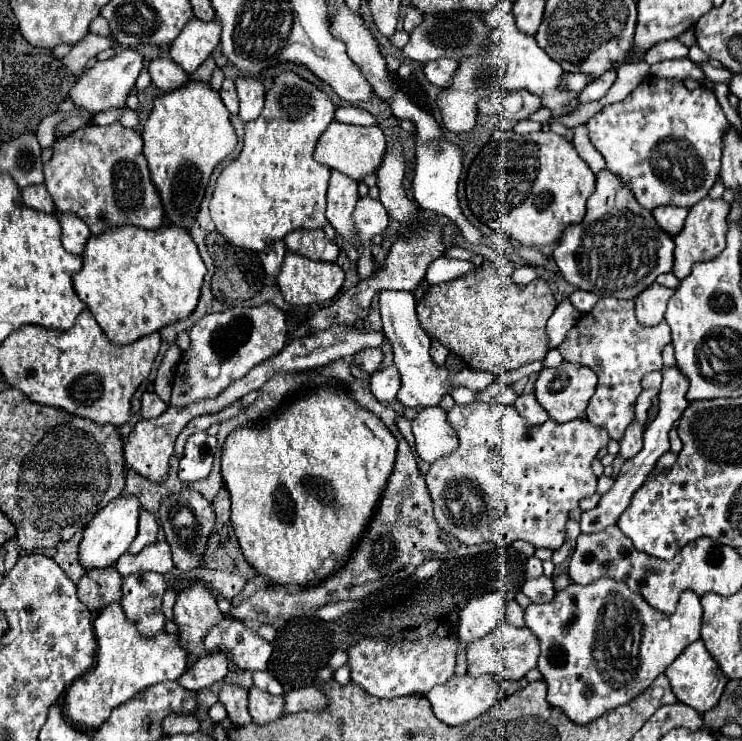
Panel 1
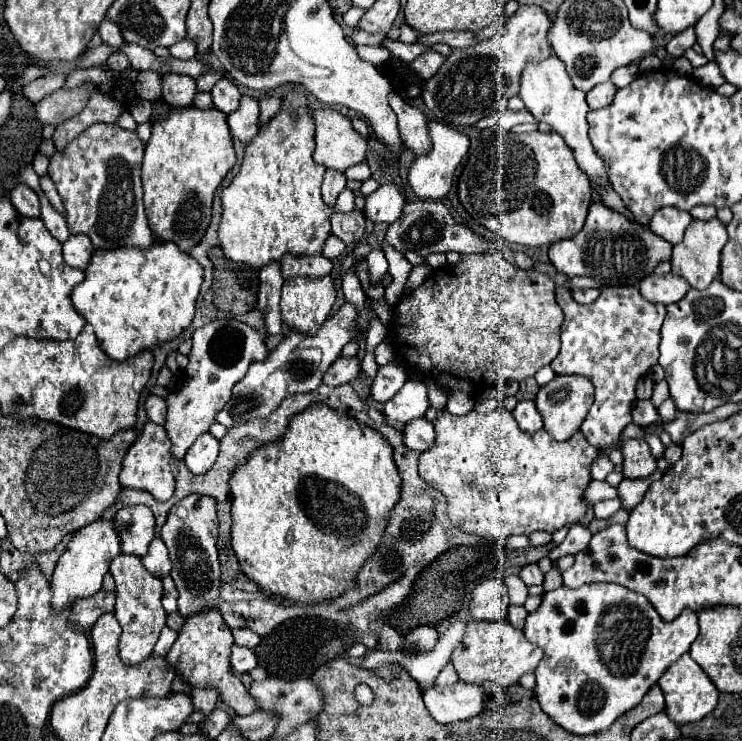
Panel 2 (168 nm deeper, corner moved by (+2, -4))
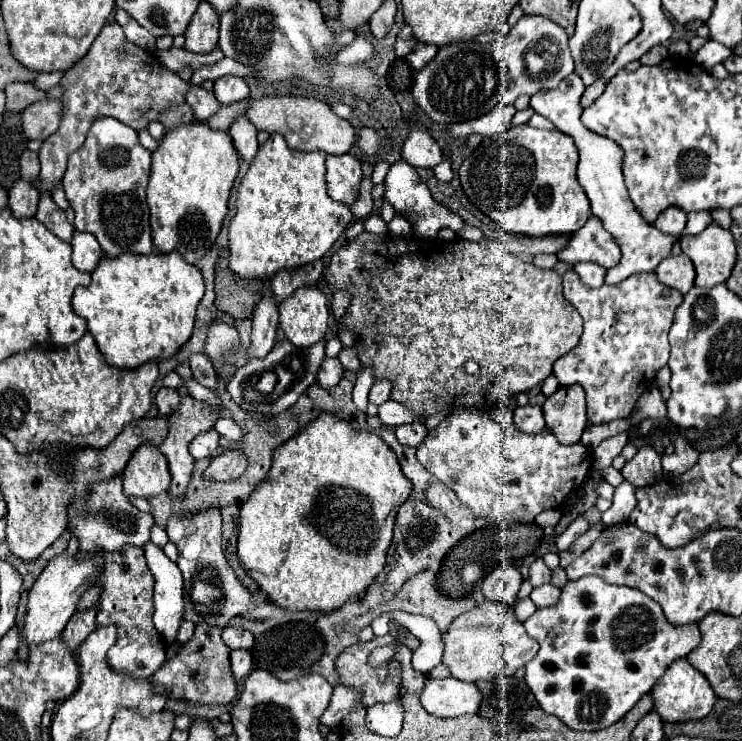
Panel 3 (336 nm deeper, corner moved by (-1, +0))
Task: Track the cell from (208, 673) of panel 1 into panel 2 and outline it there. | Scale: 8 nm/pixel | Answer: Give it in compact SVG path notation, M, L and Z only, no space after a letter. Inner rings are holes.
M193 687L191 689L191 697L193 697L193 703L195 703L197 711L203 711L205 715L211 715L219 695L217 695L217 691L213 691L213 687L205 687L205 689Z

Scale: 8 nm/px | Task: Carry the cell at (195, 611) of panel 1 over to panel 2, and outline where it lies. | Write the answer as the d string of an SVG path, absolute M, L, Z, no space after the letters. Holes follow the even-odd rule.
M209 609L209 613L195 613L193 617L185 617L183 629L179 629L177 641L173 643L171 651L167 653L167 661L169 661L169 665L173 665L177 669L177 673L181 673L185 677L185 681L189 685L195 685L195 687L213 685L219 691L221 699L231 709L235 709L237 715L251 715L259 709L259 705L249 695L249 691L243 687L243 683L233 673L229 673L231 645L233 645L233 635L231 635L231 629L225 625L221 611Z

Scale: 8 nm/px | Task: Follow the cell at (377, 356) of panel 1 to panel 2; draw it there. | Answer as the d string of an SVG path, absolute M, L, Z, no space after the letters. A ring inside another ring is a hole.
M339 357L323 375L323 383L337 387L351 383L361 373L361 361L357 357Z

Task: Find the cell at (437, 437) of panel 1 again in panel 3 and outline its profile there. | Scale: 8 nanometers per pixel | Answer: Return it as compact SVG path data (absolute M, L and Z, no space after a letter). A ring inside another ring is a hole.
M412 421L412 423L408 423L408 425L396 427L394 433L396 433L396 437L398 437L398 441L400 441L402 445L418 447L418 445L424 441L424 437L428 435L428 429L426 429L426 425L424 425L422 421Z

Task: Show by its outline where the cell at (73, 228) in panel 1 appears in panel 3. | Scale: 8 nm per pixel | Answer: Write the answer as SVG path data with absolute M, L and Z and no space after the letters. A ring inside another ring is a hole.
M74 231L72 265L76 269L80 269L84 273L92 273L102 257L104 257L104 251L102 251L100 243L96 241L96 237L92 237L90 233Z

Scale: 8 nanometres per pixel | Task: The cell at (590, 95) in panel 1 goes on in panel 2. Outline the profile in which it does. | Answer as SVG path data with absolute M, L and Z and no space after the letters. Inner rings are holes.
M627 65L627 67L621 67L621 69L615 69L611 73L611 83L617 87L617 89L623 89L625 85L629 85L635 77L637 77L639 69L637 65Z

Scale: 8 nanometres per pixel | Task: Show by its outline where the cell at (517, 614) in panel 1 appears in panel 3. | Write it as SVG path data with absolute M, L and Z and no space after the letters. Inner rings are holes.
M524 599L524 601L518 601L516 605L514 605L514 613L516 613L516 617L524 623L532 613L536 611L536 605L530 601L530 599Z

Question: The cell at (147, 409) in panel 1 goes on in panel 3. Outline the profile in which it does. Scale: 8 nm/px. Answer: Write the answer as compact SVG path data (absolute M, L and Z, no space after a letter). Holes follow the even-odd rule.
M162 387L156 395L156 405L158 405L158 411L162 417L168 417L170 413L174 413L180 405L180 391L178 389L170 389L170 387Z

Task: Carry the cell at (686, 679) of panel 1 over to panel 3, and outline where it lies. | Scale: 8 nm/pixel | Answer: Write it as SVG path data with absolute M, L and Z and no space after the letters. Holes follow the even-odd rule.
M678 659L674 661L666 673L660 677L660 681L654 685L654 689L650 691L652 701L654 701L654 711L660 713L660 717L668 723L682 723L682 721L696 721L706 717L714 703L716 703L716 695L708 683L708 679L694 669L688 659Z

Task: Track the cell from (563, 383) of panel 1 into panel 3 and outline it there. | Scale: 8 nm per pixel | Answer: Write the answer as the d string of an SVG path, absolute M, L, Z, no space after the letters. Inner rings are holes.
M562 385L544 403L546 427L562 445L580 441L586 429L586 395L580 385Z

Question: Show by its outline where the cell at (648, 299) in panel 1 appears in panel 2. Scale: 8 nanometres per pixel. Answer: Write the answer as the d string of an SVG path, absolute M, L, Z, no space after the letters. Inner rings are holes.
M673 273L663 275L663 277L649 275L645 277L645 281L641 281L641 295L661 305L679 301L681 297L685 297L687 291L689 291L689 283L685 283L681 277L675 277Z

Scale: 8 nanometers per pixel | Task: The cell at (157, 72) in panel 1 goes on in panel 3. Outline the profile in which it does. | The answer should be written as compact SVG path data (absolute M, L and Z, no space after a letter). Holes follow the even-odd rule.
M190 85L190 91L186 93L186 103L194 109L196 119L202 123L208 117L212 117L212 113L216 113L216 109L220 109L220 103L216 101L214 93L210 93L202 87L196 87L196 85Z

